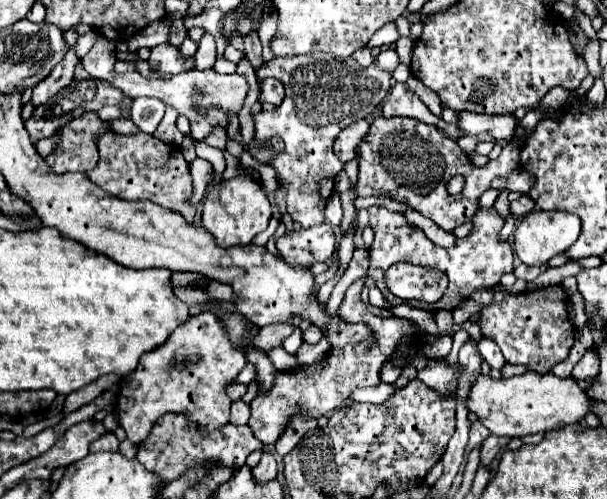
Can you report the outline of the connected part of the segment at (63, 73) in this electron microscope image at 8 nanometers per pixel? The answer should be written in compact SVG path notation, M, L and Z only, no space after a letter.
M67 30L65 38L69 42L69 52L65 54L65 58L55 66L55 70L43 80L39 82L39 86L33 88L33 96L31 96L31 104L43 106L47 104L51 98L55 98L63 88L67 88L73 82L73 72L75 72L75 64L79 62L79 58L75 56L75 40L77 40L77 32L75 30Z

